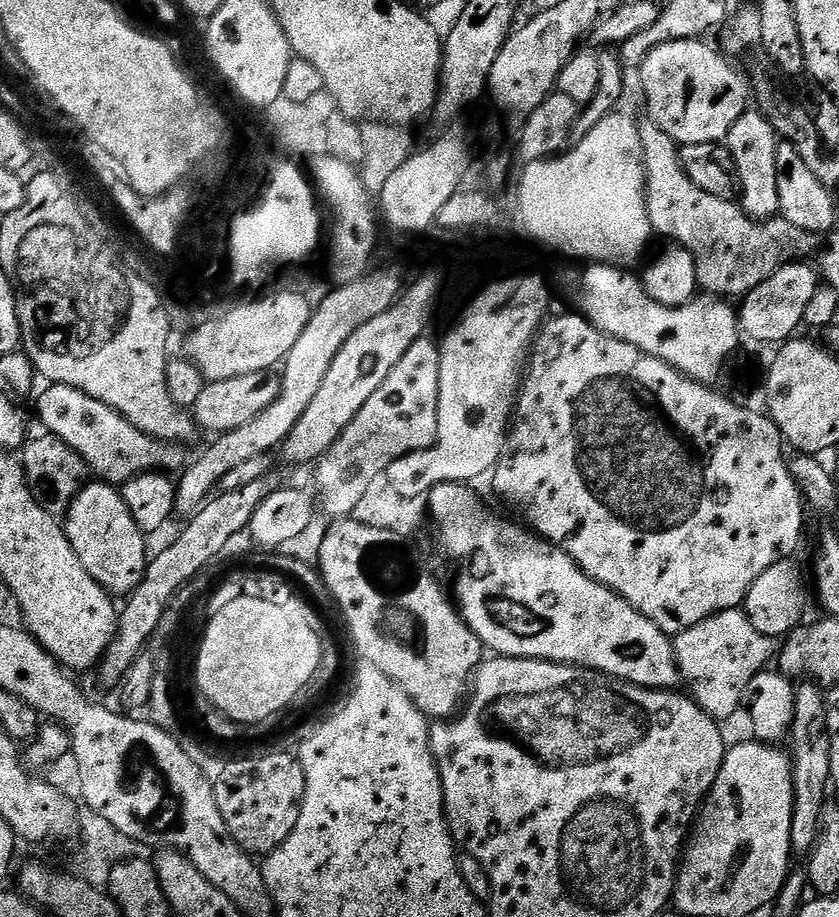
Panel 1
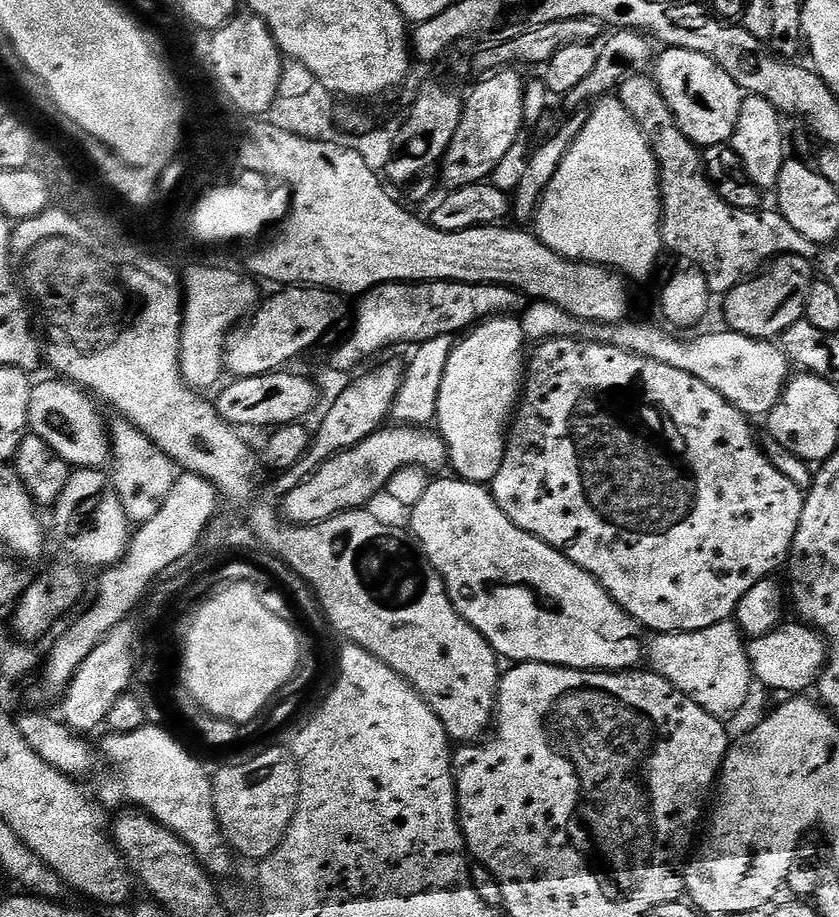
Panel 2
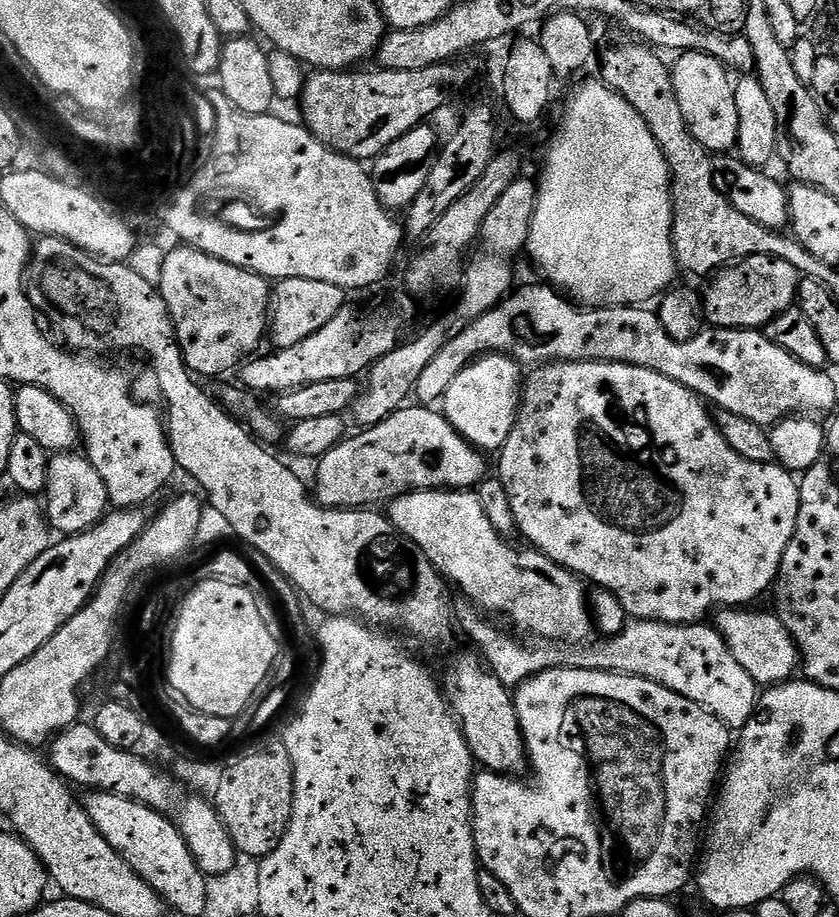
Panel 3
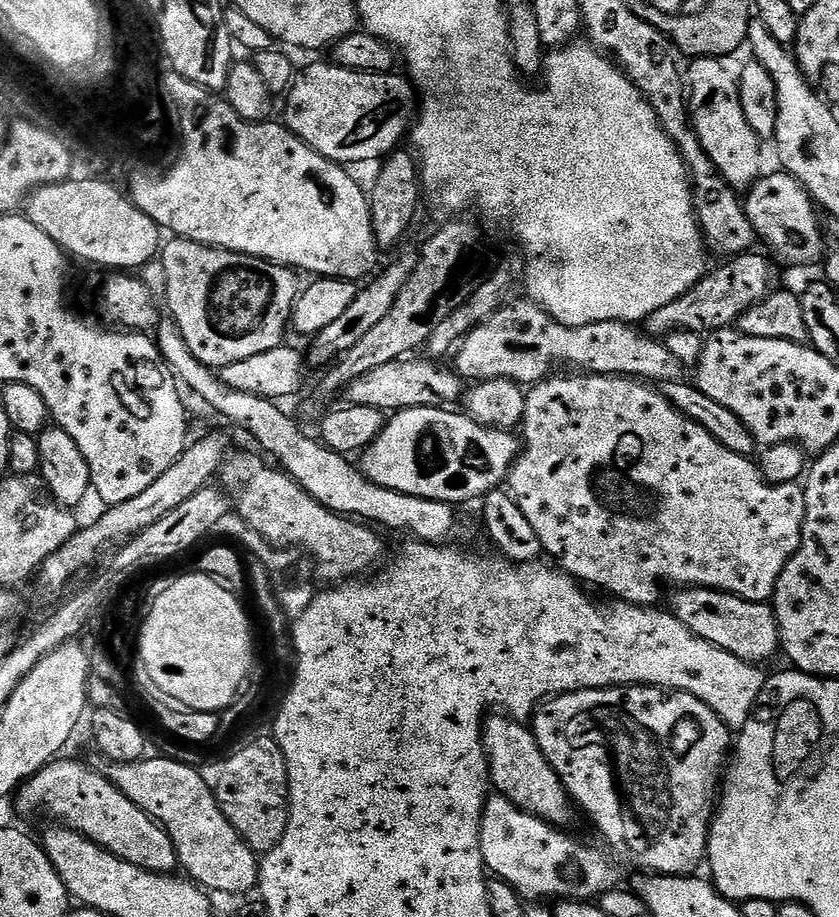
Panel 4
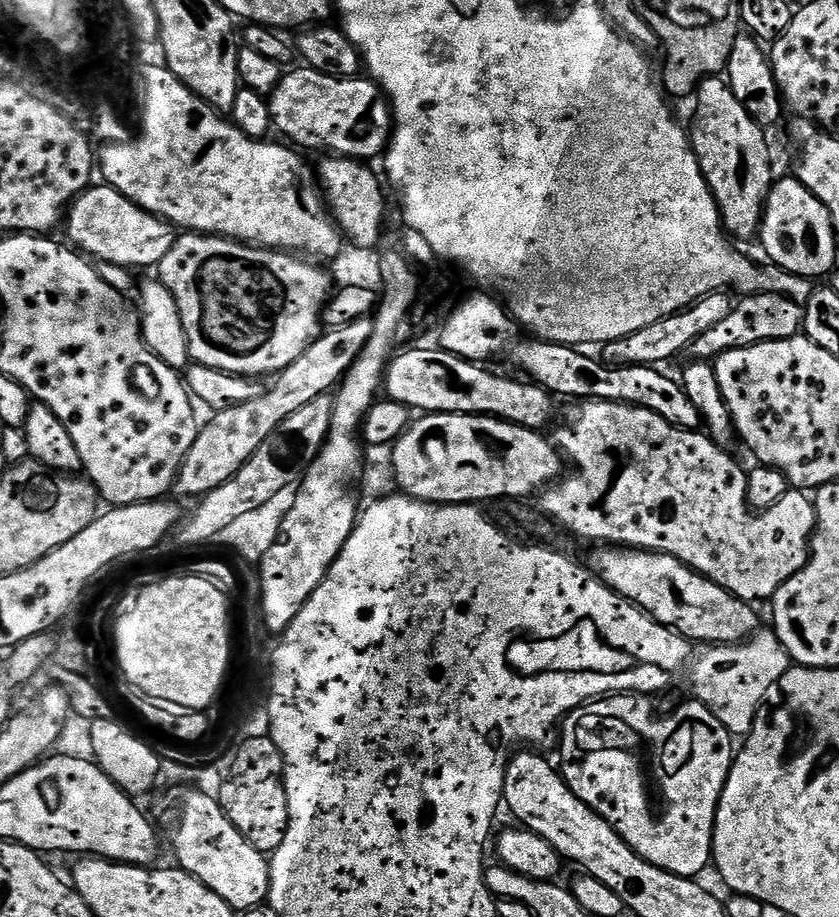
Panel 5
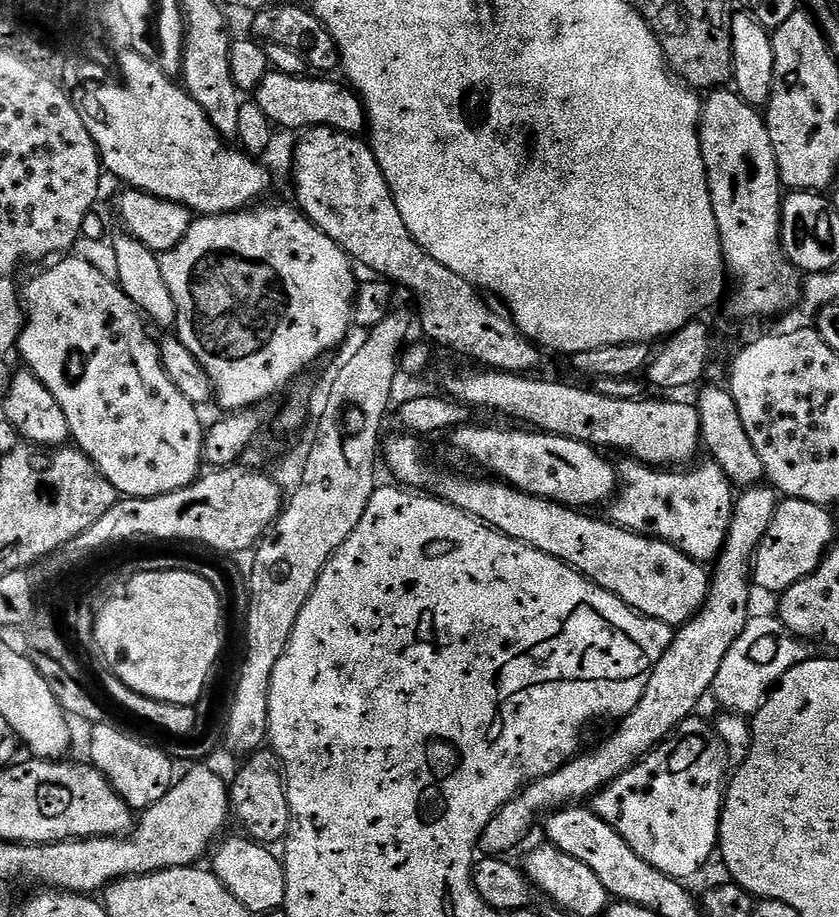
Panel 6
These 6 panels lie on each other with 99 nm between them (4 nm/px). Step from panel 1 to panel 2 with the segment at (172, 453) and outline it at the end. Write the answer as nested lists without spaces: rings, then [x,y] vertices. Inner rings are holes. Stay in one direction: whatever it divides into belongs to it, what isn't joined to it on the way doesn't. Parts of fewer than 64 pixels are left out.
[[[63,378],[52,379],[56,380],[33,383],[28,411],[31,435],[42,438],[73,469],[103,469],[110,460],[110,432],[96,409],[97,401],[85,389]]]

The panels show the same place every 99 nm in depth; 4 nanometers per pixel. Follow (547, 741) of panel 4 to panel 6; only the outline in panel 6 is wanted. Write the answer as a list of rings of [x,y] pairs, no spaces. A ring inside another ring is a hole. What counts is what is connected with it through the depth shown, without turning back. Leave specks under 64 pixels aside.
[[[693,714],[685,718],[672,735],[646,753],[634,767],[591,797],[590,807],[611,828],[618,830],[618,834],[622,834],[630,850],[634,850],[642,862],[650,862],[650,866],[654,866],[654,870],[662,870],[664,876],[688,882],[691,876],[703,870],[704,863],[717,851],[720,843],[720,812],[724,809],[729,776],[728,747],[711,723],[708,725],[700,714]]]

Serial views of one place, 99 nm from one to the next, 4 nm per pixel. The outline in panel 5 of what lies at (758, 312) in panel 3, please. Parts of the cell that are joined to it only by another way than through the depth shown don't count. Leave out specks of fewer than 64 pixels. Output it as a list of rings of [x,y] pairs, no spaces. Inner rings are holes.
[[[724,290],[712,292],[701,298],[697,304],[670,314],[659,322],[646,326],[643,330],[638,330],[634,334],[626,334],[626,338],[611,340],[602,348],[604,363],[664,366],[667,360],[674,359],[679,352],[687,353],[692,347],[694,338],[706,334],[706,330],[710,330],[715,324],[722,322],[722,318],[726,318],[726,314],[730,314],[730,310],[734,307],[734,300],[733,297],[728,297],[726,292]]]

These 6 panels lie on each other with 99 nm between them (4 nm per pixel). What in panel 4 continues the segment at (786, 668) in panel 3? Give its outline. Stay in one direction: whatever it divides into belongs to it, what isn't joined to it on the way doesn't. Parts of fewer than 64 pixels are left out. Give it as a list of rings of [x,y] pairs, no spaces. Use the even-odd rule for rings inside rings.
[[[681,587],[673,592],[676,593],[672,596],[671,611],[698,638],[757,666],[767,665],[767,660],[781,651],[780,627],[771,603],[743,600],[741,596],[713,588]]]

